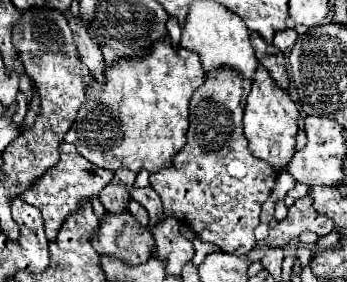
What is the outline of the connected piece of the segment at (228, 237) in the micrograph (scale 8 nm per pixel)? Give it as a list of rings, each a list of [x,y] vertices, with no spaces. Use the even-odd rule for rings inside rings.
[[[218,69],[214,73],[208,73],[204,85],[190,99],[188,143],[174,157],[174,169],[160,169],[158,173],[150,175],[150,185],[160,195],[166,217],[180,219],[184,225],[194,229],[196,237],[218,245],[224,253],[234,253],[234,255],[246,255],[256,245],[254,227],[260,223],[258,217],[262,203],[268,199],[276,181],[274,169],[266,161],[250,155],[248,141],[242,133],[240,123],[248,93],[250,93],[250,81],[242,79],[240,73],[232,69]]]

